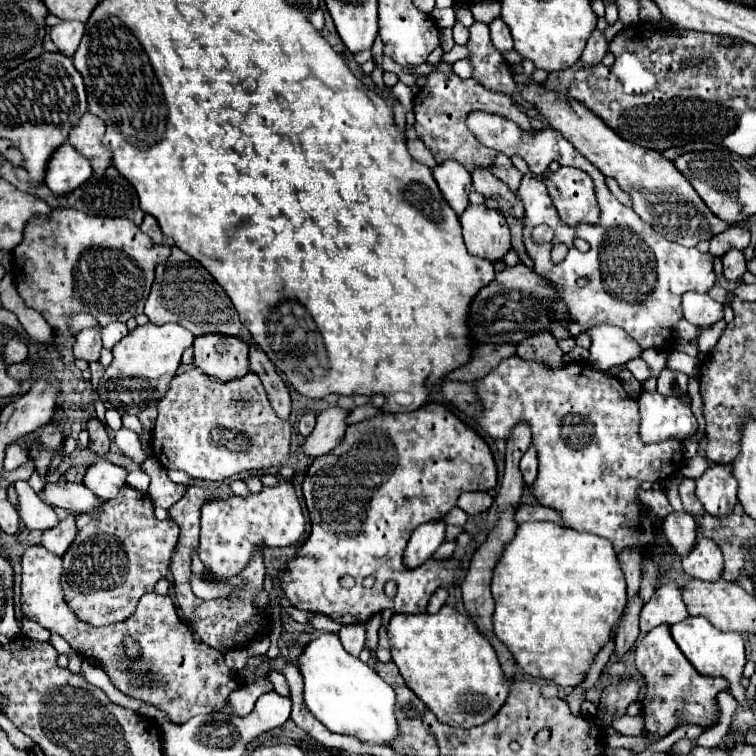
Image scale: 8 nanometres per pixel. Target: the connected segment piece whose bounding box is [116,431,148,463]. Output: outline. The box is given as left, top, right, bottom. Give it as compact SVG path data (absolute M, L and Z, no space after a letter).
M124 431L124 433L118 433L118 439L116 439L116 445L124 451L124 455L128 455L132 461L136 463L144 463L148 459L148 455L142 451L140 447L140 439L134 431Z

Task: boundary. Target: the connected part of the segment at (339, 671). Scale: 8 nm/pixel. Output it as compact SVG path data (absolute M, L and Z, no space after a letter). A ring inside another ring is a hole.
M322 633L310 641L298 657L298 669L306 683L304 703L332 733L354 735L362 741L374 741L378 745L390 745L390 741L398 735L394 689L384 683L372 667L346 653L338 635Z

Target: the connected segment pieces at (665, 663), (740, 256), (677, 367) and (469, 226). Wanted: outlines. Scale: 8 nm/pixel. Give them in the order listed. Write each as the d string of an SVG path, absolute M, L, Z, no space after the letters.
M668 625L652 629L644 635L644 639L636 643L636 667L646 681L646 697L642 703L646 733L656 737L656 741L678 727L678 713L682 713L688 723L700 725L704 729L718 723L720 709L716 695L720 691L728 691L728 681L720 677L700 675L674 643Z
M732 249L722 257L724 261L724 277L730 281L738 281L746 273L746 259L744 253L738 249Z
M674 351L668 355L668 363L666 363L672 371L682 371L686 375L696 375L698 373L698 365L700 365L700 359L698 357L690 357L686 353L680 353L680 351Z
M468 205L460 223L472 255L498 261L510 251L510 229L500 211L488 209L486 205Z

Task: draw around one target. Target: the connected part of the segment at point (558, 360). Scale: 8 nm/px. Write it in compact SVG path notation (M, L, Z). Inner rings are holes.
M540 331L538 335L532 335L518 343L518 357L546 363L552 369L558 369L568 363L568 357L562 353L556 339L548 331Z

